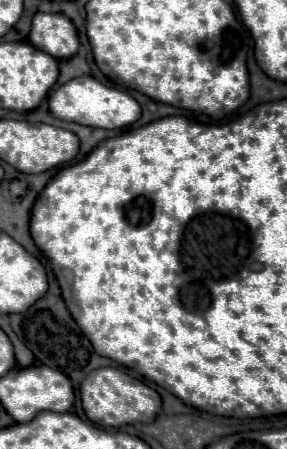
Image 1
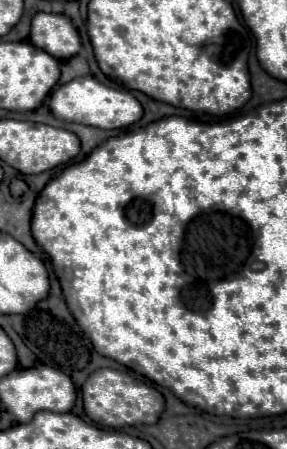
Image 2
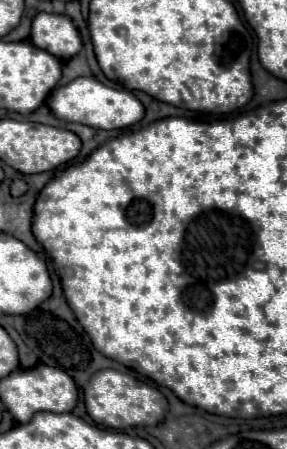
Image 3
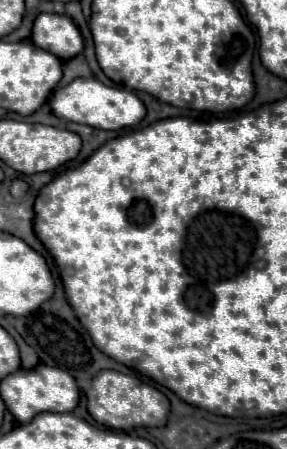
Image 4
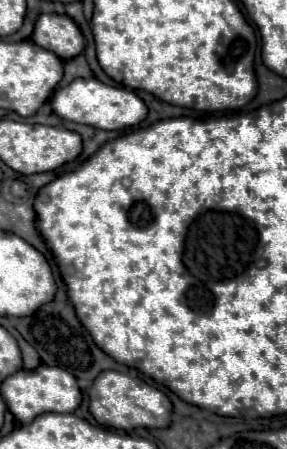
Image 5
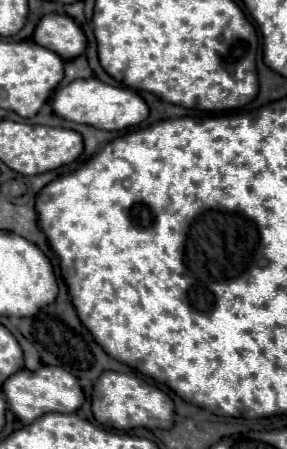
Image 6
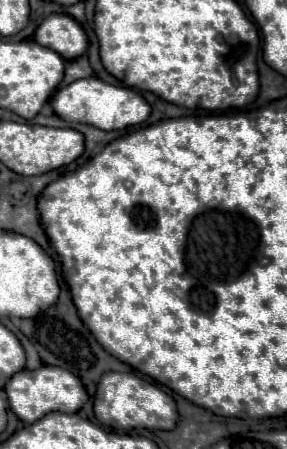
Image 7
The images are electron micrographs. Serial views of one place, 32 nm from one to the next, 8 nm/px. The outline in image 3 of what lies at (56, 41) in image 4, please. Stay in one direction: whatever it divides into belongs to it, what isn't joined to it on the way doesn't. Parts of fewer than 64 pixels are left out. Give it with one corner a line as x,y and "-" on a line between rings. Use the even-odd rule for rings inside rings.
40,12
32,20
32,44
52,52
60,60
68,60
82,50
82,40
70,18

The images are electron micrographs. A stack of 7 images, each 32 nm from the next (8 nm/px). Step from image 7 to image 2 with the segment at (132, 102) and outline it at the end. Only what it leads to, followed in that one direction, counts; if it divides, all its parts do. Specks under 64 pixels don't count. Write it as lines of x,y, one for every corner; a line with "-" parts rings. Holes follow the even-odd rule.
80,76
68,84
54,88
50,92
50,110
60,120
78,122
78,124
86,124
86,126
94,126
94,128
104,128
104,130
126,128
126,126
138,122
144,112
142,104
128,90
108,88
92,76

